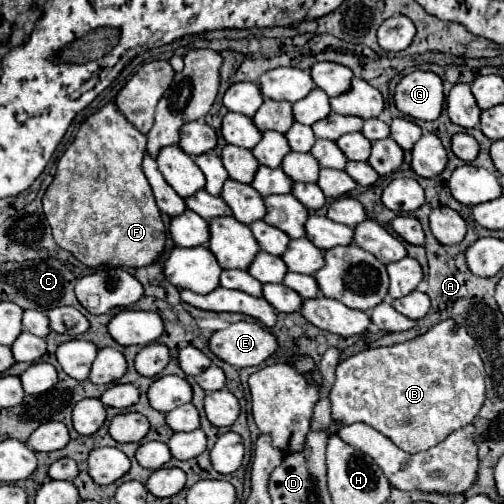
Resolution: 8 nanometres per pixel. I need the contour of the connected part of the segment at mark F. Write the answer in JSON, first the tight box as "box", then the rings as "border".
{"box":[42,103,166,269],"border":[[[108,103],[98,113],[88,117],[80,127],[76,139],[58,161],[52,185],[48,187],[42,205],[44,215],[52,227],[56,243],[70,251],[80,263],[88,267],[114,265],[140,269],[156,263],[164,255],[166,227],[162,213],[154,201],[150,183],[142,173],[142,157],[146,153],[146,135],[134,129],[114,103]]]}

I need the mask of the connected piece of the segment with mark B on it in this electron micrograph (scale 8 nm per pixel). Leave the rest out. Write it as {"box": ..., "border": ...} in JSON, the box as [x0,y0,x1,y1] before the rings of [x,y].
{"box":[328,319,486,455],"border":[[[452,319],[440,321],[436,327],[412,341],[404,341],[392,347],[366,349],[340,361],[336,367],[336,381],[330,391],[332,425],[328,433],[332,435],[340,421],[362,421],[390,437],[400,449],[410,455],[428,451],[430,447],[442,443],[450,433],[472,423],[486,397],[484,377],[484,365],[476,347],[472,345],[472,337],[466,335],[466,331],[460,329],[460,325]]]}

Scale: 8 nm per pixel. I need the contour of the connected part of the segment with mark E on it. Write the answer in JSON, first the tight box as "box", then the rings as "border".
{"box":[208,321,276,369],"border":[[[240,321],[212,333],[208,347],[218,359],[240,369],[268,359],[276,349],[276,337],[258,323]]]}

